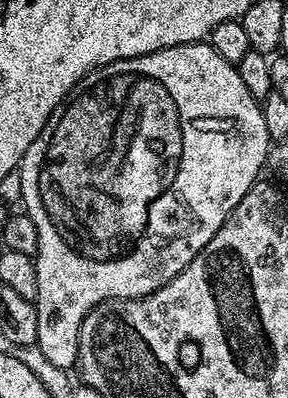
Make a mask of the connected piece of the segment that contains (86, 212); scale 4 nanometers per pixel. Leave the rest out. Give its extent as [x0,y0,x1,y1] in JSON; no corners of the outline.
[18,43,270,370]

